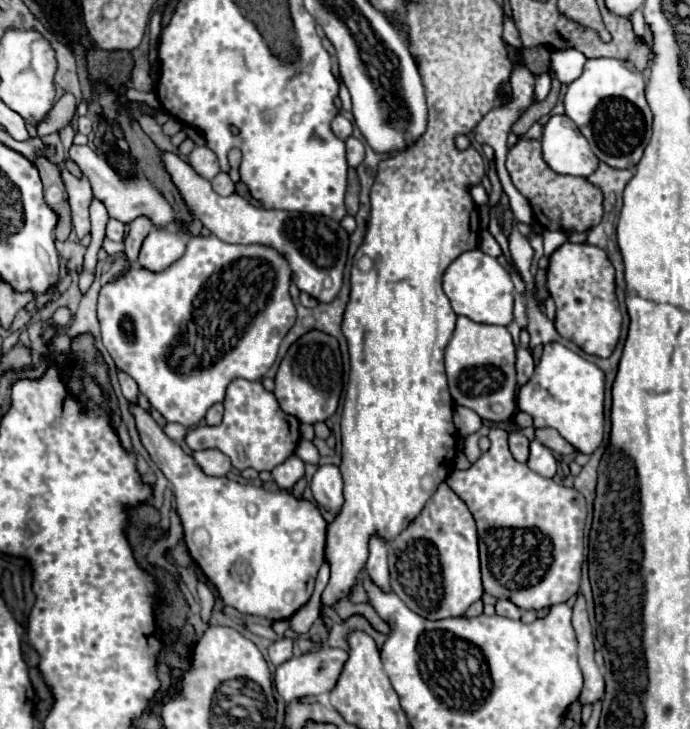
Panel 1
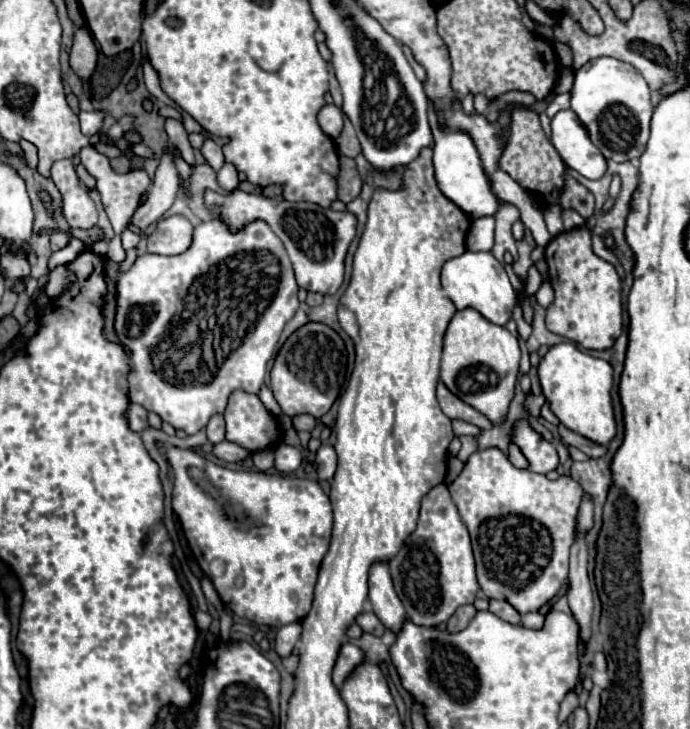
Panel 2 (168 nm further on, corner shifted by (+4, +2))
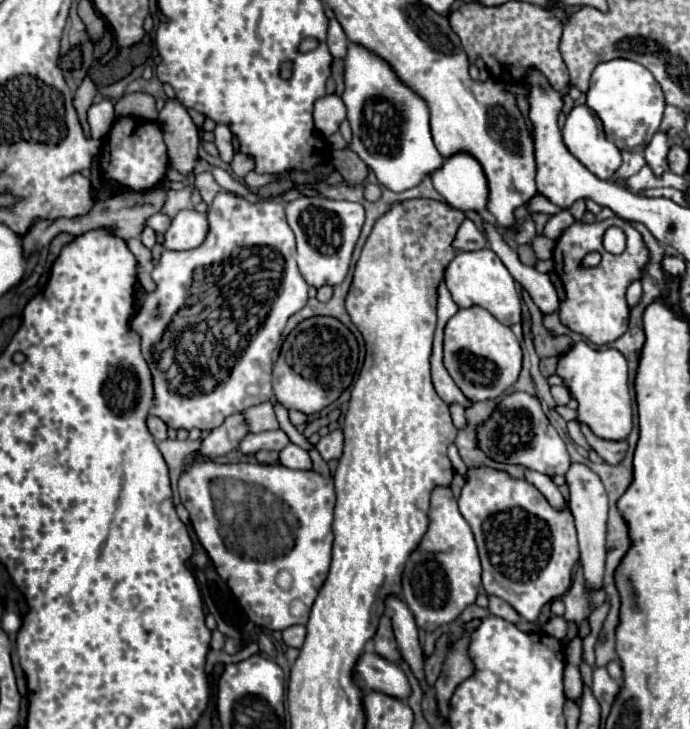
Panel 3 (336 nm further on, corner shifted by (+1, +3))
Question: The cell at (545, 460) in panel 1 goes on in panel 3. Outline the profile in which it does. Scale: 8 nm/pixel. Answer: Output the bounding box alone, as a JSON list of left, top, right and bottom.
[477,392,571,478]

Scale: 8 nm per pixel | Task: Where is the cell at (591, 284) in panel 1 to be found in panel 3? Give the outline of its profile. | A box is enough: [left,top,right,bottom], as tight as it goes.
[553,218,649,346]

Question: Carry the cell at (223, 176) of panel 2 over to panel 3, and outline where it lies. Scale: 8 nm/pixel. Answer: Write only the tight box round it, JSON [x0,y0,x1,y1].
[231,152,255,178]

